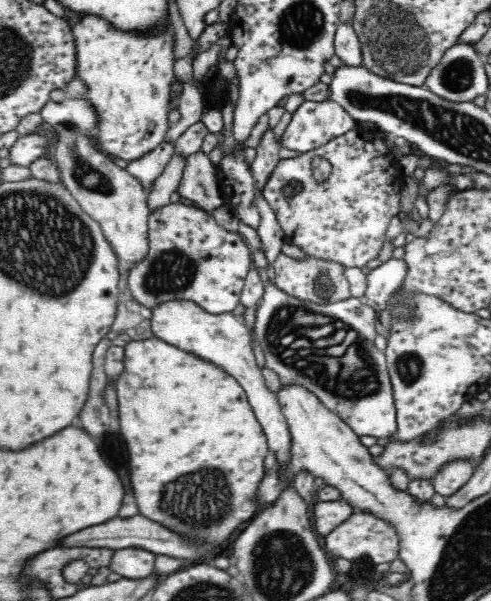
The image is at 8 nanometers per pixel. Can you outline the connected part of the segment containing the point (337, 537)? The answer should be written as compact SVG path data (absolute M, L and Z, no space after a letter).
M364 511L352 513L342 525L336 525L336 529L330 531L324 539L326 549L332 555L343 557L351 562L365 560L374 565L390 563L398 558L398 551L400 551L400 538L390 522Z

